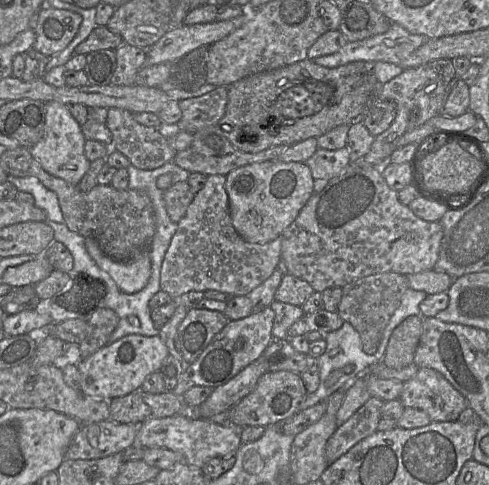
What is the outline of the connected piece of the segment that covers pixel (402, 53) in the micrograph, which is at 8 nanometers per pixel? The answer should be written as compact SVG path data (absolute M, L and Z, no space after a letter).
M392 23L383 34L348 42L339 51L314 58L312 61L327 68L357 61L384 62L400 67L400 64L427 40L423 35L412 35L400 25Z

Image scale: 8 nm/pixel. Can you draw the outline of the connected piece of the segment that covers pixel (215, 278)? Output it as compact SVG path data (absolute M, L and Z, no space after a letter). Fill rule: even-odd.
M223 175L207 176L204 187L194 195L186 214L177 224L160 270L161 290L170 294L172 298L179 298L190 291L204 292L206 290L217 290L234 296L247 296L277 269L281 259L281 236L266 244L251 244L244 241L231 222L225 181L226 177Z

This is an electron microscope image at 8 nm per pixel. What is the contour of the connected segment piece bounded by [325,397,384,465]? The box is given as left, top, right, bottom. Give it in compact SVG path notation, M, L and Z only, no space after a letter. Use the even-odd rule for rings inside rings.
M370 397L346 422L337 427L326 443L325 455L328 465L377 431L383 403L378 398Z

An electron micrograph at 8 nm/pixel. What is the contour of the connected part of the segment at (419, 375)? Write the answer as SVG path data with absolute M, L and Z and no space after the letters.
M420 368L412 379L405 382L398 400L404 408L424 411L431 422L456 421L460 414L469 407L465 397L441 373L431 368Z

